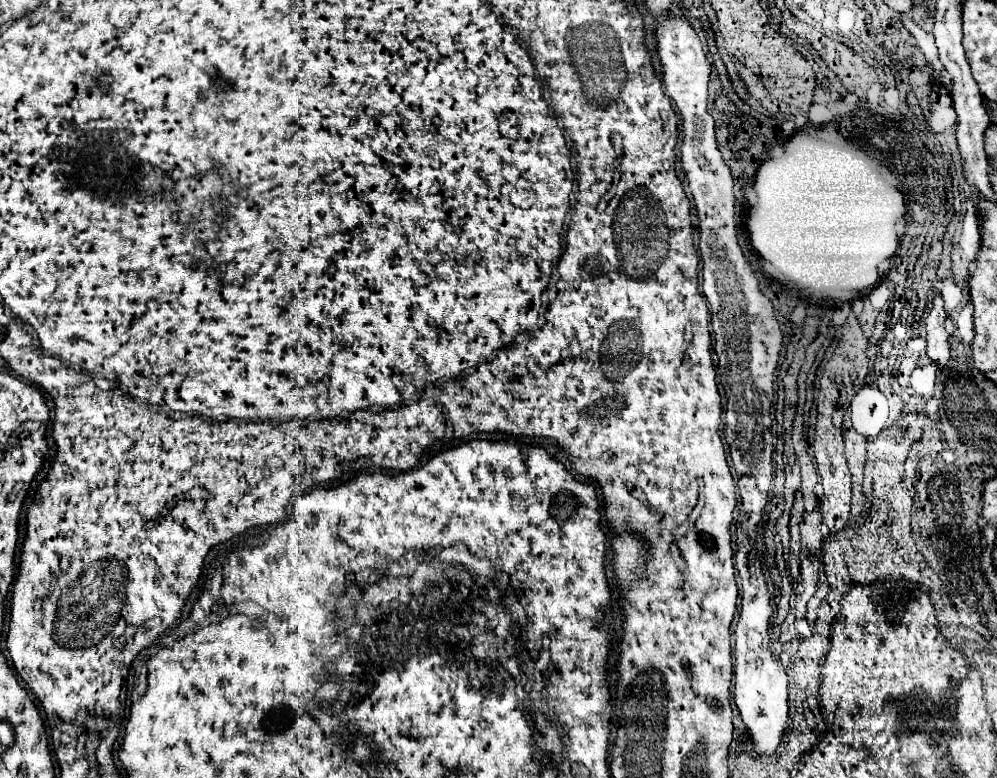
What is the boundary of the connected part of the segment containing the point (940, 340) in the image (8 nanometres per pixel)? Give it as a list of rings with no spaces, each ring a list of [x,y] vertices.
[[[935,294],[933,308],[927,318],[927,356],[937,364],[945,366],[949,362],[949,332],[945,328],[947,314],[943,312],[943,298]]]

